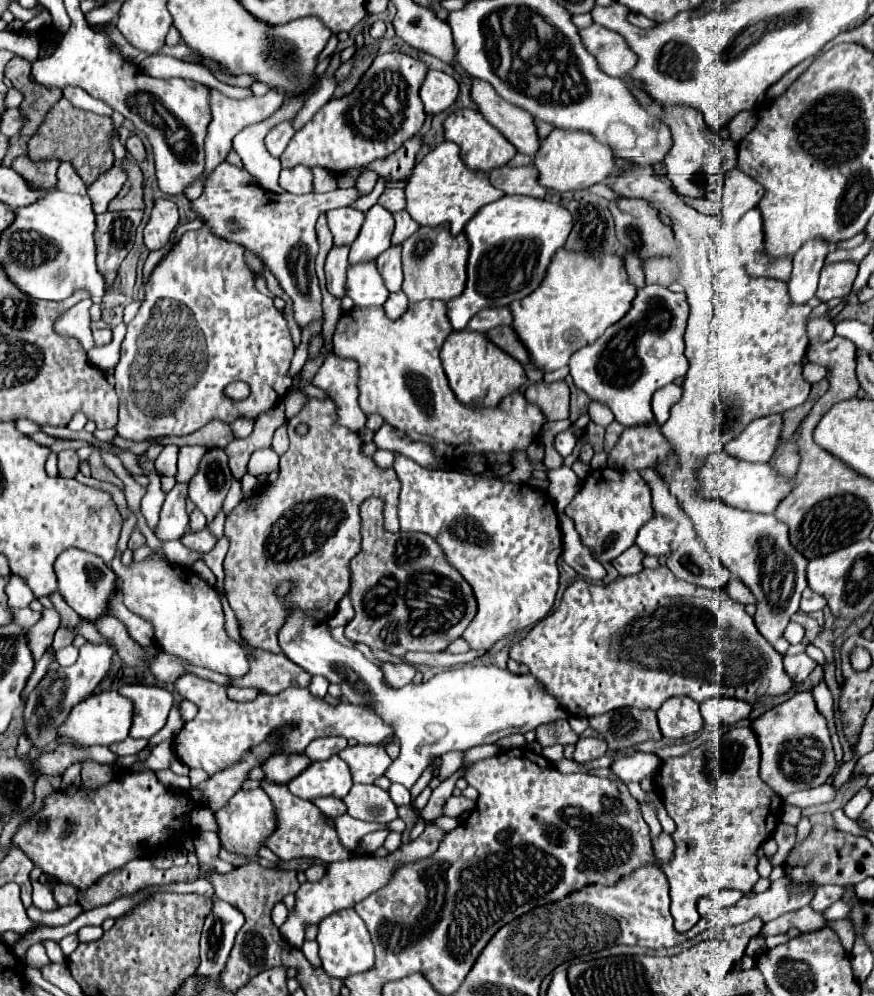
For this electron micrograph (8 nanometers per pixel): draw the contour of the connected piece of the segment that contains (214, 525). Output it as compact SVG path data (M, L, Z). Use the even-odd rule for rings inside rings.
M222 508L219 510L216 518L207 525L207 529L219 540L224 534L225 514Z

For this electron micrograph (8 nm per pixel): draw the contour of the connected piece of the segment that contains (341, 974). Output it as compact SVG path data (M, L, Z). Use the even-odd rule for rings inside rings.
M352 908L334 912L326 920L322 920L318 924L318 938L316 940L320 946L320 958L322 958L324 972L328 976L344 980L352 974L368 970L374 964L374 946L372 946L368 928L366 928L364 920L360 920L360 916Z

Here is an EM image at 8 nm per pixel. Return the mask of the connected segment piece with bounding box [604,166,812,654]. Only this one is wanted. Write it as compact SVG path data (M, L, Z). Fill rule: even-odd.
M628 166L616 170L608 176L608 180L604 180L604 184L618 196L650 200L660 214L670 218L674 236L680 242L679 283L686 288L690 304L684 336L688 372L682 384L682 398L672 406L668 422L662 426L676 462L670 492L678 498L680 508L692 520L692 526L704 546L710 552L716 552L720 562L756 596L758 610L754 622L758 632L774 646L776 652L786 654L790 644L782 638L782 632L790 622L790 616L798 612L802 590L808 586L808 560L792 548L792 542L788 540L788 526L774 514L752 514L734 510L720 500L704 500L698 494L698 468L710 454L722 452L728 440L740 436L752 420L786 412L800 406L808 398L810 384L802 378L800 362L808 346L806 322L812 308L808 304L792 304L792 300L788 300L786 284L780 280L750 278L742 270L742 264L738 264L737 244L724 230L720 220L716 216L700 214L696 208L688 206L684 198L672 190L670 182L658 178L658 174L654 174L648 166ZM760 540L768 540L774 548L786 554L786 564L778 564L782 570L780 574L764 574Z

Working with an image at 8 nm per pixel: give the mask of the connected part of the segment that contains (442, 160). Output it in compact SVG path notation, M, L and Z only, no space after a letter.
M446 140L416 164L414 174L406 184L406 210L420 226L438 226L448 222L450 232L456 236L482 206L502 196L504 192L490 184L488 174L470 170L460 158L460 146Z

